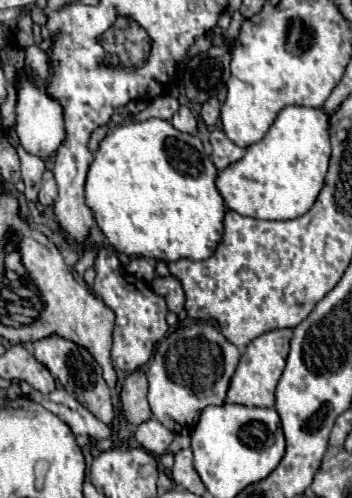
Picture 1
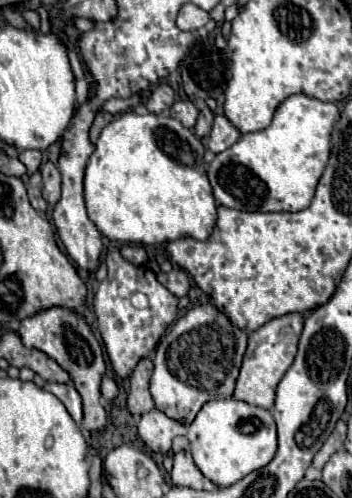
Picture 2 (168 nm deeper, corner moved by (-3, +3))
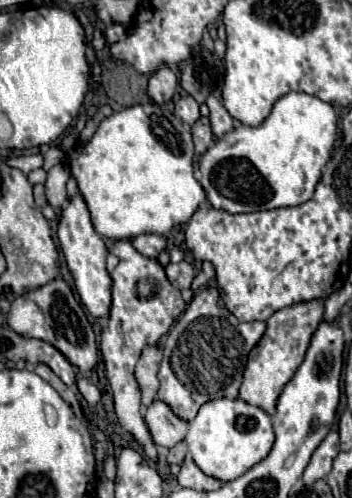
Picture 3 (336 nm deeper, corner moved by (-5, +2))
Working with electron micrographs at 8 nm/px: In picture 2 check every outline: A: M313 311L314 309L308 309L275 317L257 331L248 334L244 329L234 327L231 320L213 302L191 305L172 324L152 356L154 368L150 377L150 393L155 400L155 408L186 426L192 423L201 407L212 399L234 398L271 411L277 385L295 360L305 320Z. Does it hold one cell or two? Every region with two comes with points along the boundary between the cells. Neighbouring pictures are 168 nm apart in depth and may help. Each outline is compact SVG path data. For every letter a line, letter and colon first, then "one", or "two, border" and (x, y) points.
A: two, border (248, 334), (247, 346), (236, 376), (232, 397)

